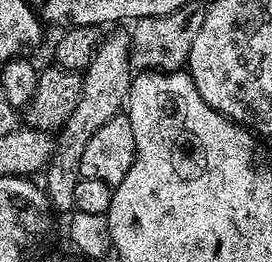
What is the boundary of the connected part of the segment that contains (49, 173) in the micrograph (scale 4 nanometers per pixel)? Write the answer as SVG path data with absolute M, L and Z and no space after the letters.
M122 30L108 36L106 34L98 43L91 62L81 75L82 91L79 103L57 131L54 154L44 171L44 189L55 211L70 212L75 209L73 196L78 182L83 179L80 172L80 156L84 156L84 147L88 145L88 140L92 140L92 136L96 136L99 128L104 128L104 124L108 124L108 120L112 120L112 116L119 114L127 105L132 81L131 49L132 38L127 31L126 34Z

